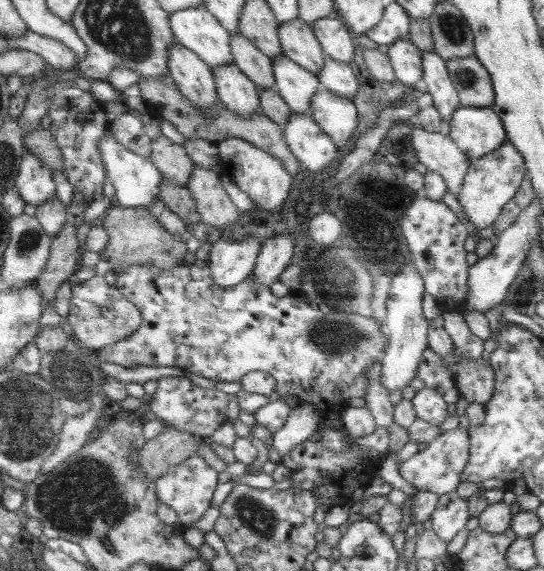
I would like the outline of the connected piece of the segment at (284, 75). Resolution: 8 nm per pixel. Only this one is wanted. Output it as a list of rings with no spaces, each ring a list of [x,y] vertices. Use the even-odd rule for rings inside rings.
[[[285,54],[273,60],[276,84],[272,89],[285,98],[295,113],[310,113],[313,96],[322,88],[320,78]]]

